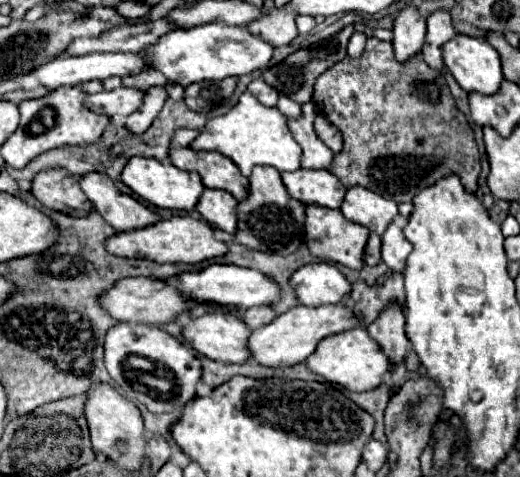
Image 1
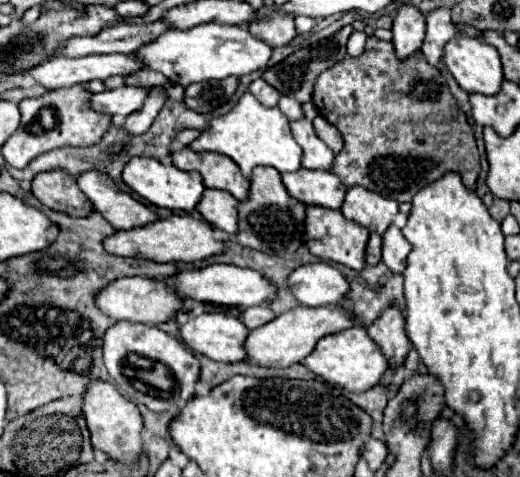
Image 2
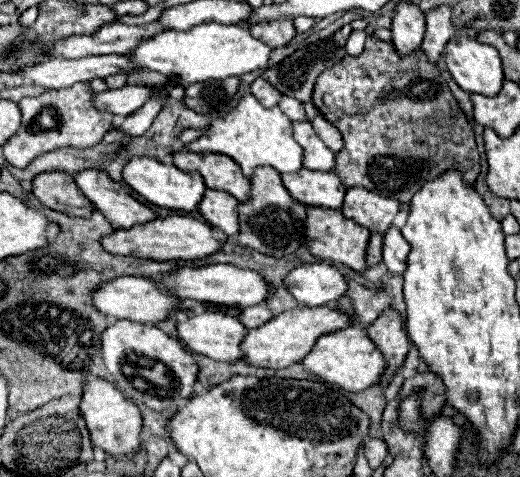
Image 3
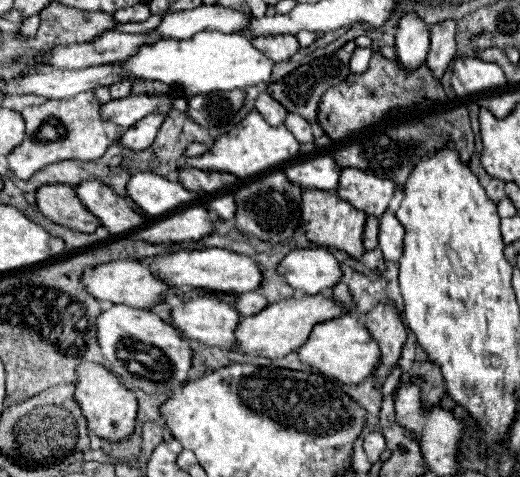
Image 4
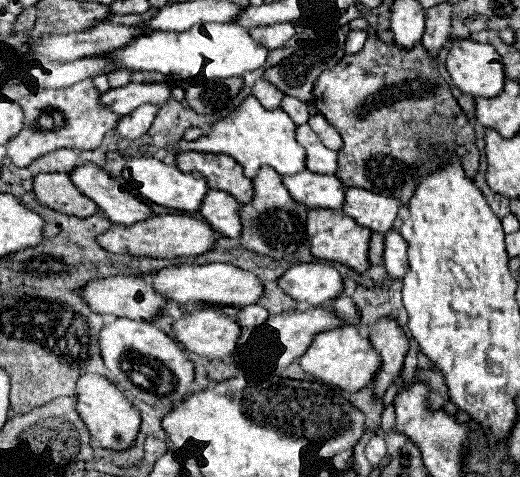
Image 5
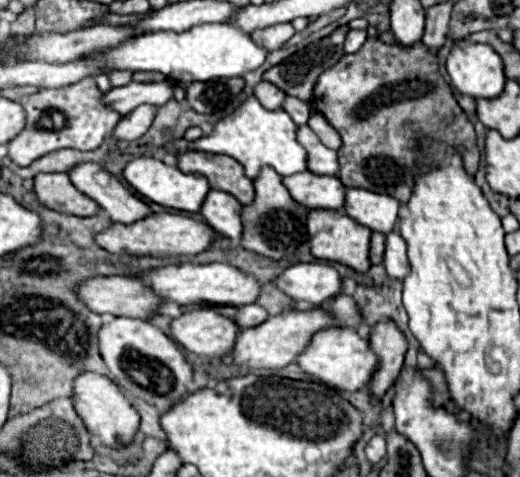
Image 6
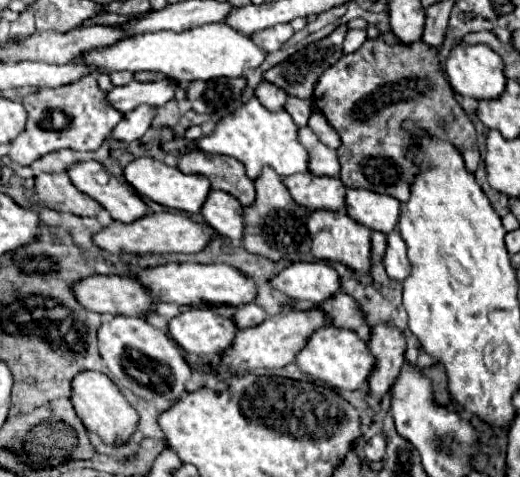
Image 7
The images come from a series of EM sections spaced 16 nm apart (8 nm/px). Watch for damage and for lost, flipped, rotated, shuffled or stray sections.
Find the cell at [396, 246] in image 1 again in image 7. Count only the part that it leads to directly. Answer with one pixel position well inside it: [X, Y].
[397, 265]

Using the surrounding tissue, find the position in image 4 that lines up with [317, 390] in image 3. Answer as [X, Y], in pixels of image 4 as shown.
[315, 382]

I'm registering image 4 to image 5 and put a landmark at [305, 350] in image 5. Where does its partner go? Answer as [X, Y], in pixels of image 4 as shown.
[302, 340]

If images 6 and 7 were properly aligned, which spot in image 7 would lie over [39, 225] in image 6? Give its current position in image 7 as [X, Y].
[39, 225]

